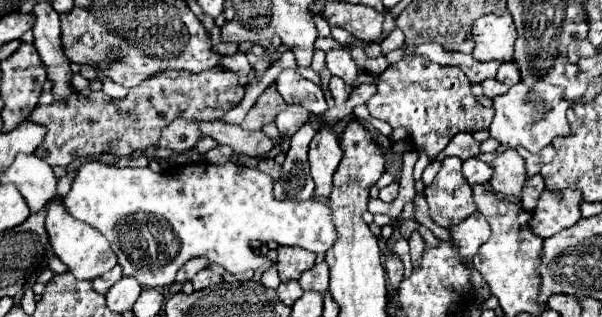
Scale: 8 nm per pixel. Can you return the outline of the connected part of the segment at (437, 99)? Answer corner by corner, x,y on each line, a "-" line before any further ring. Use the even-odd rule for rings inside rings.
407,55
393,67
387,67
379,75
377,93
367,101
371,117
387,121
393,129
405,127
409,131
409,143
417,151
427,151
429,159
441,153
455,133
473,133
489,129
493,109
487,109
475,101
471,83
465,73
455,67
441,67
427,57

